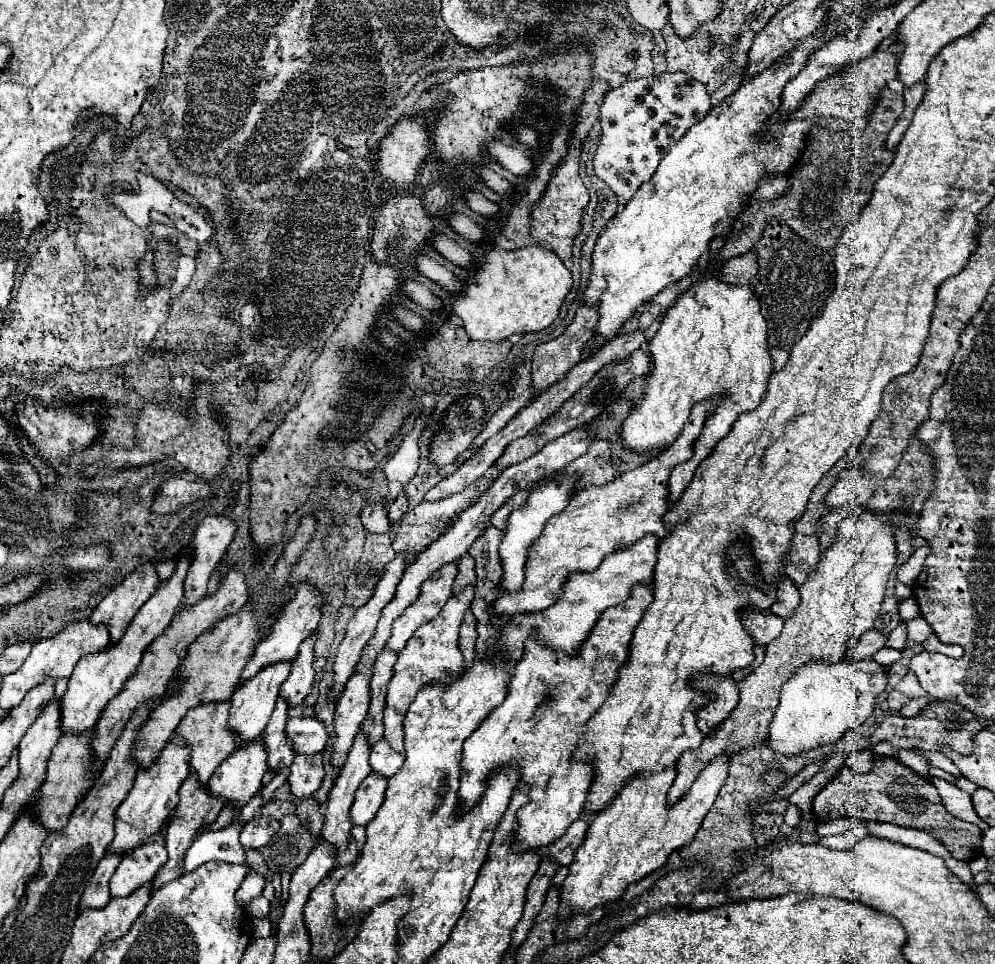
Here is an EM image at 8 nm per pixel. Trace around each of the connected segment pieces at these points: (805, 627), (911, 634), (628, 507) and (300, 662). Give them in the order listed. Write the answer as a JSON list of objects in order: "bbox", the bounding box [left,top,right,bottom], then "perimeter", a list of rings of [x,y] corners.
[{"bbox":[668,508,912,802],"perimeter":[[[906,508],[882,514],[864,510],[858,518],[846,516],[844,520],[838,522],[834,542],[820,556],[816,570],[812,574],[808,572],[806,582],[798,586],[800,592],[798,608],[792,612],[790,618],[784,620],[780,636],[766,644],[764,662],[738,684],[740,688],[738,708],[730,712],[730,716],[724,720],[718,732],[710,732],[710,736],[704,736],[698,748],[682,752],[676,764],[678,776],[668,792],[672,802],[678,800],[694,784],[698,772],[706,764],[710,764],[718,754],[730,752],[730,756],[734,756],[742,748],[768,738],[768,724],[778,708],[780,688],[798,666],[810,660],[838,662],[844,658],[846,644],[850,638],[858,638],[874,628],[874,622],[880,614],[880,604],[884,598],[888,576],[898,558],[894,542],[894,532],[898,530],[898,526],[894,524],[894,520],[910,516],[912,514]]]},{"bbox":[906,618,932,648],"perimeter":[[[916,618],[916,620],[910,620],[910,622],[906,622],[906,624],[908,624],[906,648],[914,646],[914,644],[922,644],[922,642],[932,634],[932,628],[930,628],[930,624],[926,624],[924,618]]]},{"bbox":[492,396,724,614],"perimeter":[[[724,396],[708,398],[698,402],[692,408],[692,414],[682,430],[682,434],[660,452],[658,458],[620,474],[612,482],[602,486],[586,486],[582,488],[564,512],[552,516],[546,522],[542,536],[532,544],[528,552],[526,564],[526,582],[520,592],[504,592],[492,606],[496,614],[516,614],[516,612],[534,612],[544,610],[556,602],[562,592],[562,584],[570,572],[590,572],[600,566],[606,554],[618,552],[620,548],[632,546],[636,540],[654,532],[656,536],[666,536],[672,524],[664,522],[664,514],[668,512],[668,478],[676,464],[682,464],[692,458],[692,446],[700,436],[704,422],[714,414],[718,402]]]},{"bbox":[280,632,318,706],"perimeter":[[[312,632],[300,644],[298,656],[292,662],[290,676],[280,686],[280,696],[286,698],[286,702],[290,706],[304,702],[306,694],[312,690],[312,684],[314,684],[314,678],[316,678],[316,670],[314,670],[314,646],[316,646],[316,642],[318,642],[318,632]]]}]

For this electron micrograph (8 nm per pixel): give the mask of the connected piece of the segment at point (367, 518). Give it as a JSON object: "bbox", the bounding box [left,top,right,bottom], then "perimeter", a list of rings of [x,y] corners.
{"bbox":[362,498,390,532],"perimeter":[[[364,498],[364,508],[362,508],[362,526],[368,532],[388,532],[390,530],[390,520],[386,518],[386,504],[384,502],[370,502]]]}

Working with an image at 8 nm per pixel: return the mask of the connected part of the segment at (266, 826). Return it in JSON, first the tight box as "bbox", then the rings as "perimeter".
{"bbox":[240,818,280,848],"perimeter":[[[254,818],[240,832],[240,842],[244,848],[264,848],[278,832],[278,828],[280,828],[280,820]]]}

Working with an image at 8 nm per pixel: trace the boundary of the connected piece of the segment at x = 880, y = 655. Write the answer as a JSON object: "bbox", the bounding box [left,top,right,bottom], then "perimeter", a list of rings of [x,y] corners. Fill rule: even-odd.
{"bbox":[872,648,902,666],"perimeter":[[[882,648],[880,652],[876,652],[872,656],[876,662],[883,666],[891,666],[894,662],[902,657],[902,650],[896,650],[896,648]]]}

